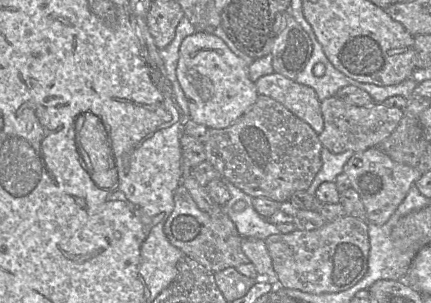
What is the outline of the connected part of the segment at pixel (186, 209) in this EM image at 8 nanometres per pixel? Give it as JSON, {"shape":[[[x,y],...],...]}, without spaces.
{"shape":[[[180,184],[174,192],[174,209],[164,225],[164,233],[173,246],[213,273],[250,262],[241,247],[242,236],[223,207],[215,204],[210,211],[202,211]]]}

